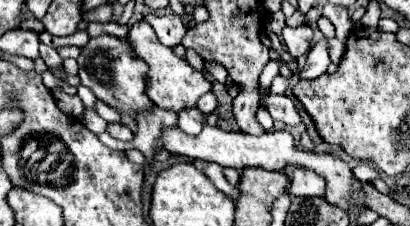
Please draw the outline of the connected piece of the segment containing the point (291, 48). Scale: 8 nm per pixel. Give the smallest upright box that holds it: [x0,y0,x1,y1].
[282,24,312,58]

